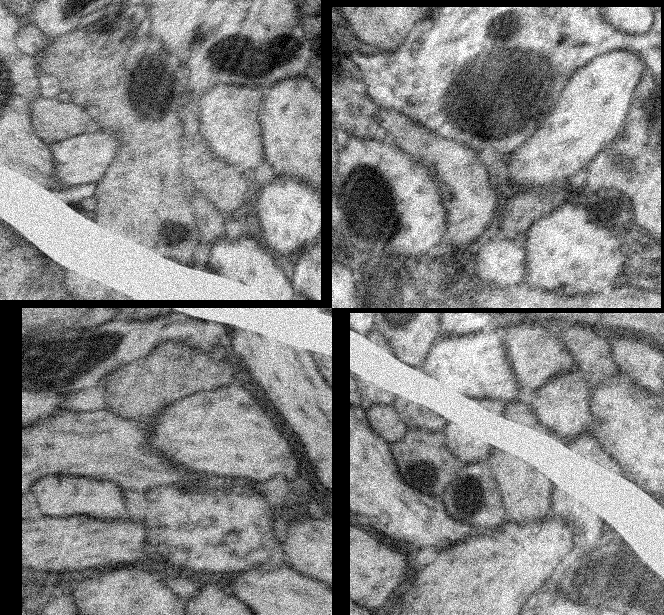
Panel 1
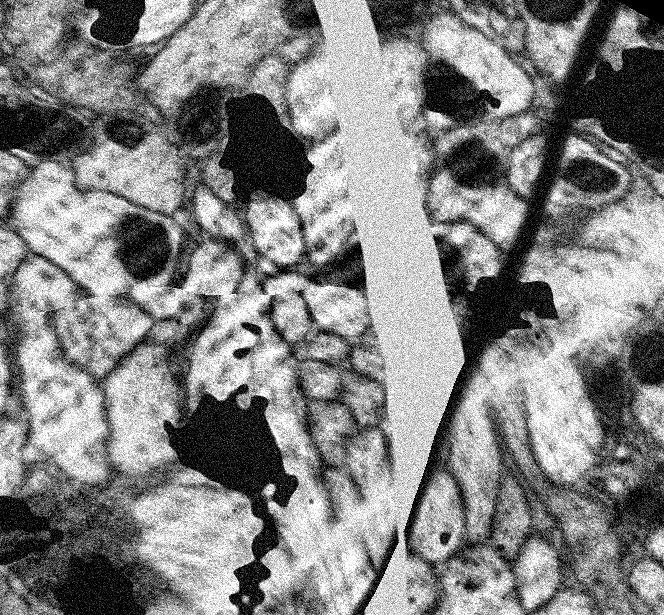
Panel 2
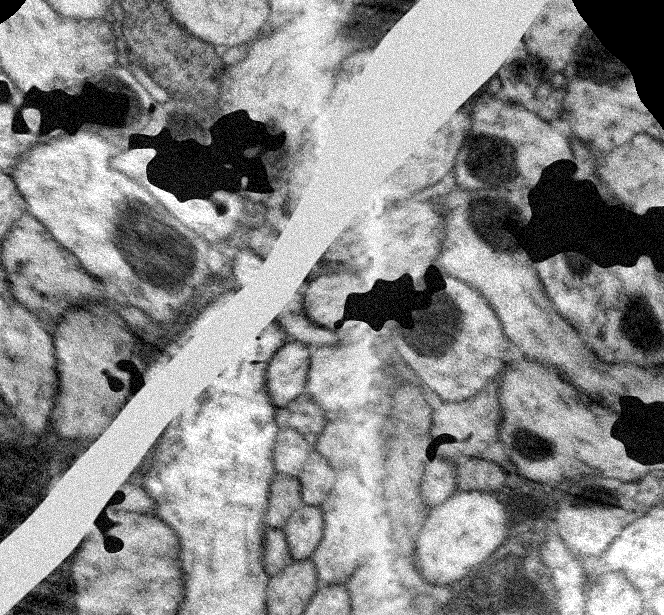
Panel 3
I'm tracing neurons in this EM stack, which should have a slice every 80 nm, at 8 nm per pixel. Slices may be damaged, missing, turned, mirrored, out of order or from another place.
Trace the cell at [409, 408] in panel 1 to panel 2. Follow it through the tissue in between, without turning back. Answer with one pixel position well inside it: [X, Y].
[363, 396]

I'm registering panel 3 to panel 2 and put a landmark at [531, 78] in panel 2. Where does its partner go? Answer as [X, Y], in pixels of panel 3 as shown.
[568, 141]

